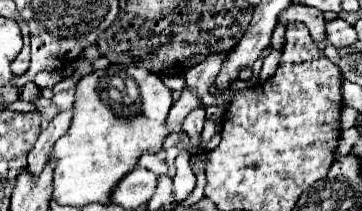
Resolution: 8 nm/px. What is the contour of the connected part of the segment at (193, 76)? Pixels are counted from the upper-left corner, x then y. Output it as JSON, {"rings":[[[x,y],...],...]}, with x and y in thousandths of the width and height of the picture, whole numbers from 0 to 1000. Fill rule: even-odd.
{"rings":[[[597,251],[597,261],[580,261],[575,280],[564,280],[558,299],[525,318],[514,346],[508,346],[508,374],[514,374],[514,403],[525,422],[536,422],[547,441],[547,460],[558,460],[558,488],[575,507],[575,498],[608,498],[608,488],[630,488],[630,441],[635,422],[624,422],[624,441],[613,441],[613,460],[586,460],[575,441],[575,403],[591,384],[591,365],[602,355],[602,327],[613,327],[613,289],[624,289],[624,251]]]}

